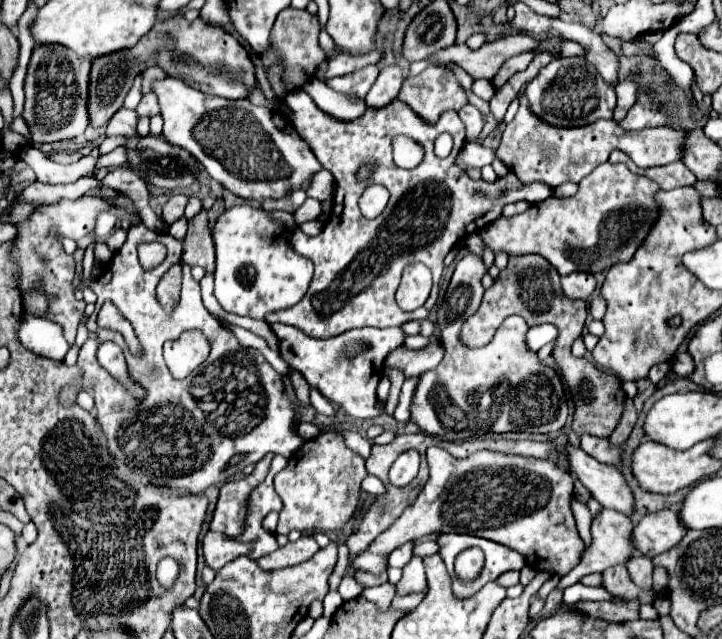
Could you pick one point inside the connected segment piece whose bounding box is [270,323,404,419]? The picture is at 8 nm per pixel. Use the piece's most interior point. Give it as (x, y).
(352, 384)

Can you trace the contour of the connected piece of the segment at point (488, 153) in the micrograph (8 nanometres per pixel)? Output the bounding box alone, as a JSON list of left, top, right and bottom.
[456,143,496,171]

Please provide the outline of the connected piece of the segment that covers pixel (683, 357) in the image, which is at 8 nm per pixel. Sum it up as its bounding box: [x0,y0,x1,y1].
[670,351,694,377]

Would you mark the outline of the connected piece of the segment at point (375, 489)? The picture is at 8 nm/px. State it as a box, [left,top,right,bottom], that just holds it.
[362,477,386,495]

